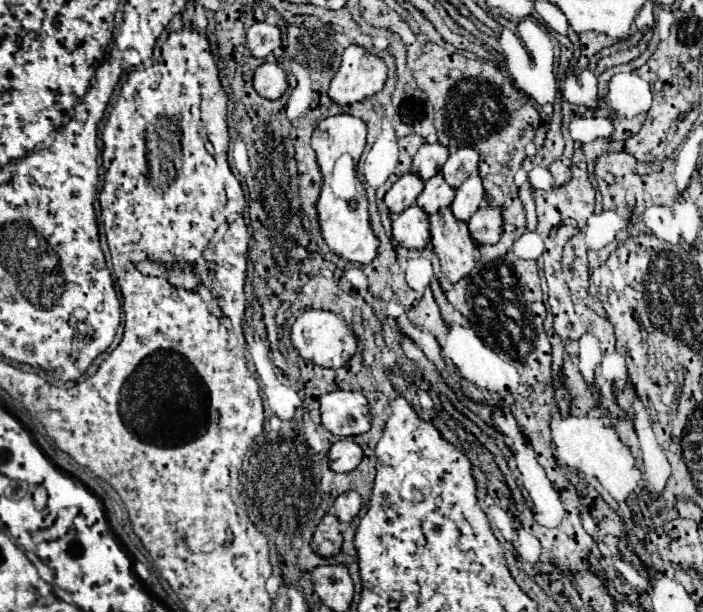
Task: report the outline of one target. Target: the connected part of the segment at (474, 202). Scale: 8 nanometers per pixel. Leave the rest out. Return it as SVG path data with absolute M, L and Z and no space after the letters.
M474 172L472 176L468 176L468 180L462 184L462 190L456 190L456 198L452 202L452 214L456 216L456 220L468 222L470 216L482 206L484 202L484 188L482 188L482 180L480 176Z

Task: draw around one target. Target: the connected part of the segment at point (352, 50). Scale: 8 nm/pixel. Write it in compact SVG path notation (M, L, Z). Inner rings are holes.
M348 46L334 74L328 96L340 106L352 106L378 94L386 82L386 64L362 46Z

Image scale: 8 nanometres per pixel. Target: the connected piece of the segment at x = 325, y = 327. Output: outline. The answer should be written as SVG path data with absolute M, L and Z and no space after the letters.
M308 310L298 316L290 328L290 340L304 360L310 360L324 368L342 368L354 356L358 344L354 332L344 324L344 320L326 310Z

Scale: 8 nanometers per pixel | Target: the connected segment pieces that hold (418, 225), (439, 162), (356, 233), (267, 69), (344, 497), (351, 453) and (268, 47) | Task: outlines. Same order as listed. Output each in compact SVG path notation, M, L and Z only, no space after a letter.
M416 204L406 208L392 222L392 240L408 250L422 250L430 242L428 214Z
M422 144L422 148L414 156L414 168L416 174L426 182L432 176L440 174L440 168L448 160L448 150L444 146L436 144Z
M338 114L322 120L312 134L312 148L322 172L322 192L316 202L322 238L336 256L352 264L370 264L378 250L378 238L368 222L368 198L356 172L364 144L366 124L350 114Z
M264 62L262 66L256 68L252 84L254 90L266 100L278 100L288 88L284 70L278 64L270 64L270 62Z
M344 492L334 500L334 514L340 522L352 522L362 508L362 498L356 492Z
M338 440L328 450L328 464L334 472L352 472L362 456L362 448L354 440Z
M256 22L246 30L246 46L254 58L266 58L280 48L280 30L266 22Z

